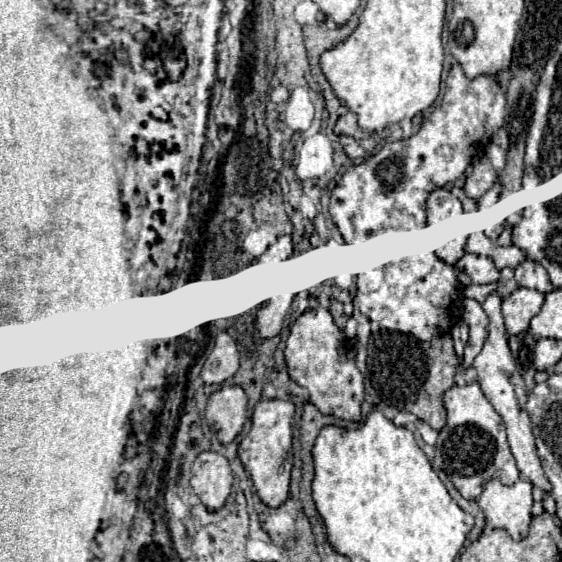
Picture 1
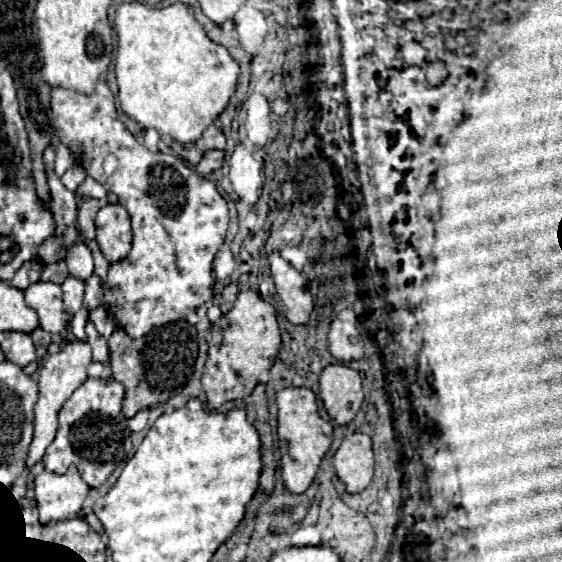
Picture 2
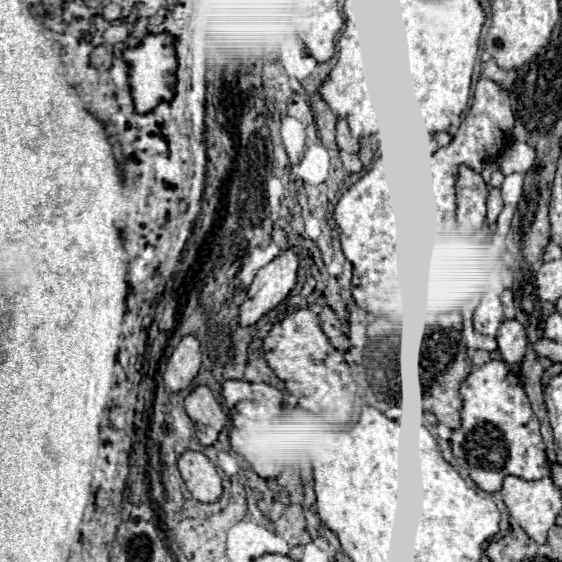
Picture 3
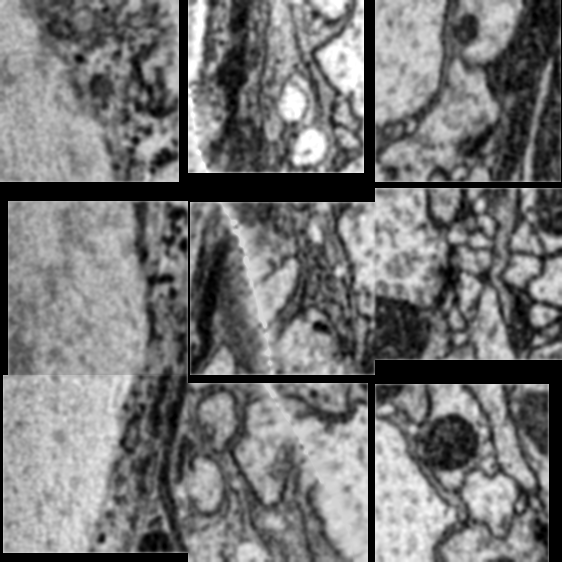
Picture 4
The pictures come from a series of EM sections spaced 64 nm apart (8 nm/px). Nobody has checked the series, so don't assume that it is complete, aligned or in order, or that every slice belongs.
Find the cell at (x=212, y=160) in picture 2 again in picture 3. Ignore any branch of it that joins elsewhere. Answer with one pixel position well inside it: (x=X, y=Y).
(x=352, y=164)

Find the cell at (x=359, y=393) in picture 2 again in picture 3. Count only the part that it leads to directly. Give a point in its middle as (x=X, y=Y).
(x=203, y=409)

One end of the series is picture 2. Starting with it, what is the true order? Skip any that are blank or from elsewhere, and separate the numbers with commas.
2, 1, 4, 3

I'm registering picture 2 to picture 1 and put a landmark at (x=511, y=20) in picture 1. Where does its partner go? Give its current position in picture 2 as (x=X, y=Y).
(x=46, y=31)

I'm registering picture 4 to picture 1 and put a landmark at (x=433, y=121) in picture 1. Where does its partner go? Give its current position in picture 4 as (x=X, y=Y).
(x=432, y=118)

